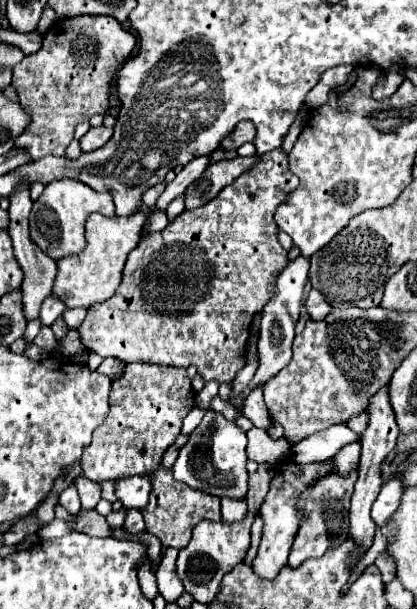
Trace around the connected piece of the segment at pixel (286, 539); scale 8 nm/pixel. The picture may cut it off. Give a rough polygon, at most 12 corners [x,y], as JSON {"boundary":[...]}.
{"boundary":[[330,460],[278,462],[260,514],[254,572],[272,580],[286,566],[298,496],[324,478]]}

